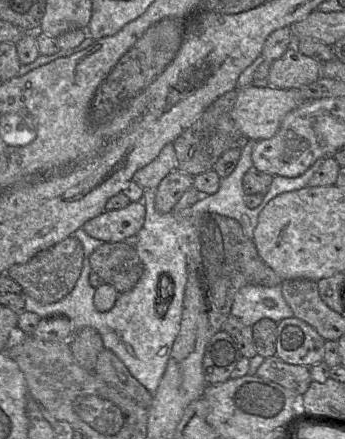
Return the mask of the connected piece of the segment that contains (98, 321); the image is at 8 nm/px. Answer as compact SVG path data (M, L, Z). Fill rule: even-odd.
M249 139L247 144L241 150L241 157L236 168L228 177L221 179L219 190L216 193L202 195L195 204L183 211L178 213L158 212L155 208L156 189L144 189L143 197L138 202L143 204L146 208L145 221L137 234L137 242L134 245L134 248L143 263L144 272L132 290L118 295L114 306L110 310L100 312L95 308L93 303L95 288L89 284L89 275L92 272L89 257L97 247L105 242L92 238L82 228L79 228L72 234L72 236L81 242L84 250L81 274L74 289L63 299L51 304L41 304L30 296L24 296L25 310L36 313L40 318L50 318L53 316L66 317L71 322L72 335L83 327L94 328L100 334L104 347L112 351L124 363L132 376L135 377L151 394L154 394L164 374L174 340L180 329L187 283L188 244L190 243L190 236L193 232L193 227L198 225L200 218L204 213L216 213L237 220L241 224L245 235L248 238L253 239L253 232L258 222L258 216L267 203L279 194L306 187L313 174L320 168L325 160L325 158L317 159L303 174L295 178L278 175L273 176L271 186L268 192L264 195L262 203L258 207L250 209L244 202L245 193L243 190L242 179L245 173L253 166L252 151L255 144L256 141Z

